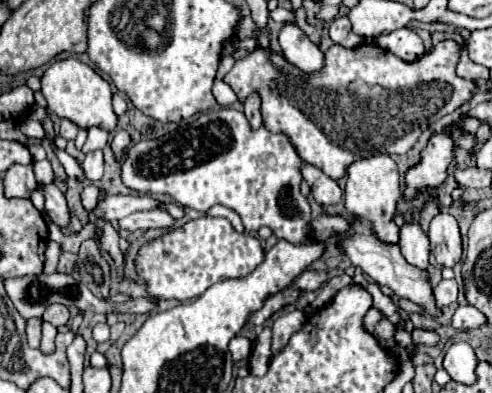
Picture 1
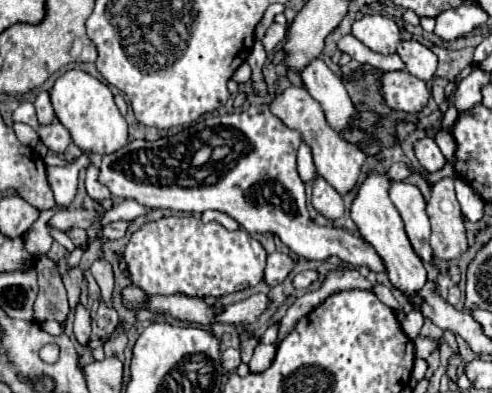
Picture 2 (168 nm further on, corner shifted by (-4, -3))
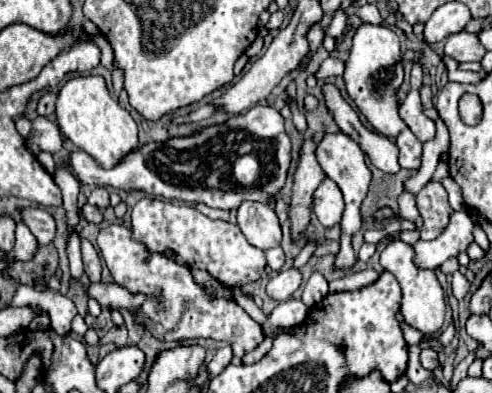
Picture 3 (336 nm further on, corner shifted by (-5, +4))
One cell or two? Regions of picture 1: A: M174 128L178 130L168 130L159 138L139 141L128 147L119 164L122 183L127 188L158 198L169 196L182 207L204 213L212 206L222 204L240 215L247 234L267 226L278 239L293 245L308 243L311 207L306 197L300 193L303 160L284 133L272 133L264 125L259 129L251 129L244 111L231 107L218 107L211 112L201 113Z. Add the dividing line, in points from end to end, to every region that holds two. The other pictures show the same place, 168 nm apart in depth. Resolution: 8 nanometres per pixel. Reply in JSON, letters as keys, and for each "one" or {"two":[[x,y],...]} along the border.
{"A":"one"}

